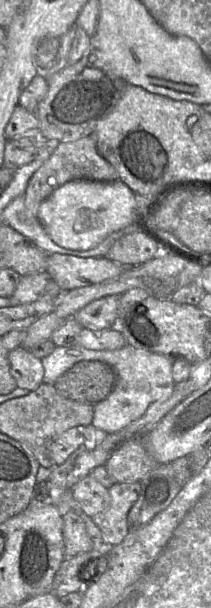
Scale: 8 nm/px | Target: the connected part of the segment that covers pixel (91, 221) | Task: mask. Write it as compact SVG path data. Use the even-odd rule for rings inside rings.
M73 180L58 187L39 207L38 219L60 247L87 251L110 234L132 224L137 203L133 191L121 180Z

